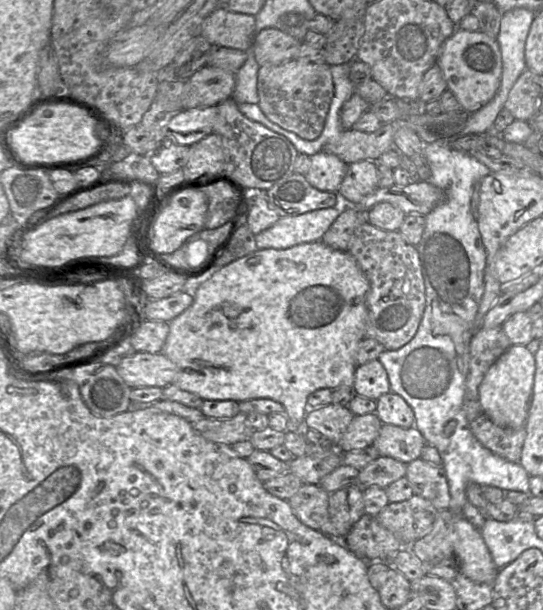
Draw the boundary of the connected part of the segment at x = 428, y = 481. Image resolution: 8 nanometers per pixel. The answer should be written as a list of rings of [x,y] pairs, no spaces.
[[[418,458],[407,464],[406,477],[415,495],[429,500],[437,510],[449,509],[450,492],[443,466]]]

